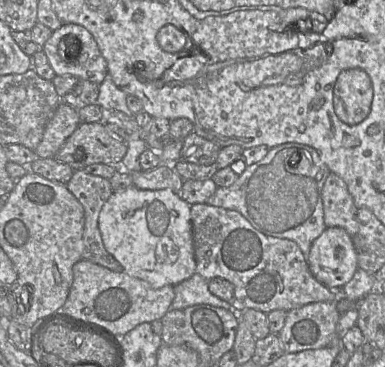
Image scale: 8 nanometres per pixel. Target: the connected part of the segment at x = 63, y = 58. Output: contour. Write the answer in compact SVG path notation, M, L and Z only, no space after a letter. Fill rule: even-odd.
M65 23L42 46L55 75L78 77L100 85L108 75L107 62L92 34L82 25Z

